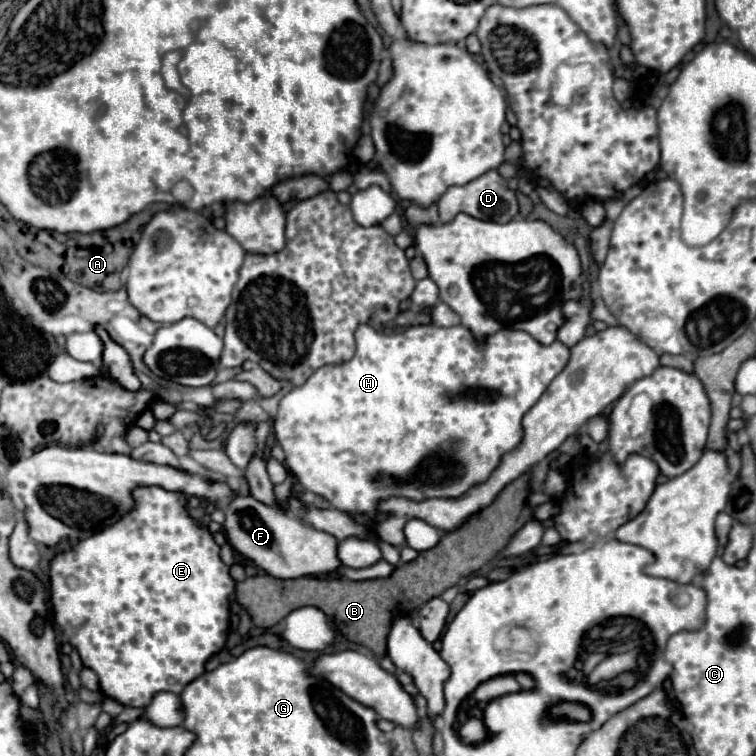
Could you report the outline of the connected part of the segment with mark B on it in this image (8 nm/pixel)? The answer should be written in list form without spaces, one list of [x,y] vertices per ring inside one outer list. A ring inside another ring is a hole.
[[[525,473],[513,483],[509,483],[489,507],[481,509],[459,529],[445,533],[441,541],[427,553],[421,551],[419,557],[411,563],[399,565],[391,573],[391,577],[379,581],[351,581],[345,577],[301,577],[283,581],[273,579],[271,575],[255,575],[235,585],[237,603],[249,613],[251,623],[261,629],[277,625],[297,607],[317,607],[333,621],[333,625],[343,637],[371,649],[377,657],[385,657],[391,621],[399,613],[413,615],[423,603],[427,603],[433,597],[439,597],[443,591],[457,585],[463,577],[479,571],[485,563],[489,563],[501,553],[509,539],[529,519],[533,519],[533,509],[525,503],[525,497],[529,493],[529,477],[531,475]]]

